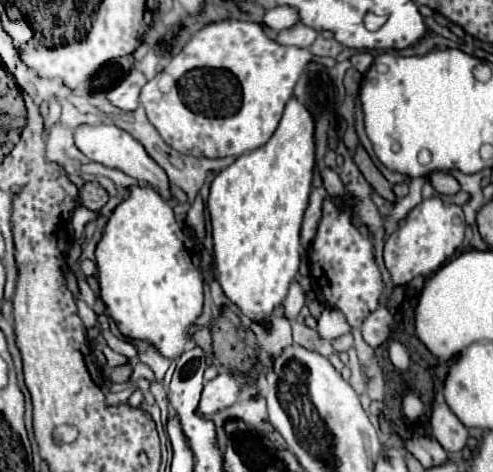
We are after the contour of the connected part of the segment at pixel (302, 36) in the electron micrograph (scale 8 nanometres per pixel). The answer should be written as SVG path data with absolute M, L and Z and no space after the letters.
M296 24L292 30L284 30L278 34L276 42L284 44L284 46L298 46L298 48L310 48L316 40L318 32L312 30L310 26L304 24Z

